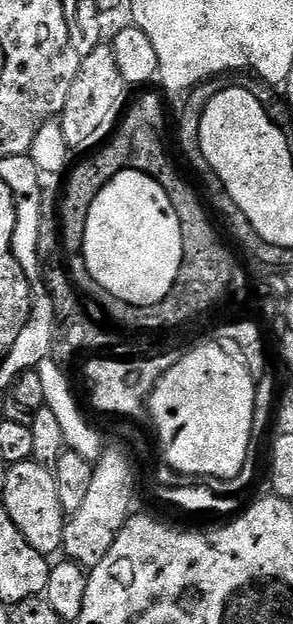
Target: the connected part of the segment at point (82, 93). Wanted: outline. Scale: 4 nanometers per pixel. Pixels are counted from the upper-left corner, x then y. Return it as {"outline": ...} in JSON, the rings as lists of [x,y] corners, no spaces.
{"outline":[[[102,42],[95,50],[91,50],[91,54],[82,56],[79,74],[75,74],[75,82],[71,82],[71,94],[67,94],[67,102],[59,117],[70,153],[88,154],[100,149],[112,137],[126,111],[129,92],[130,85],[126,84],[119,70],[112,43]]]}

